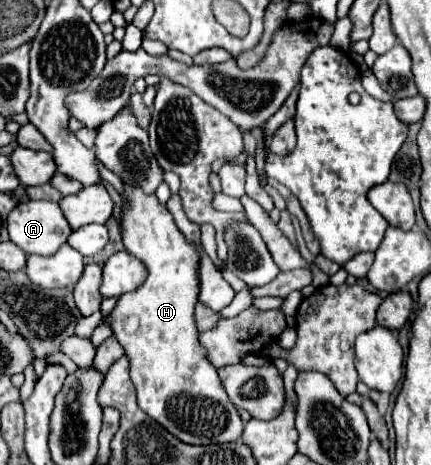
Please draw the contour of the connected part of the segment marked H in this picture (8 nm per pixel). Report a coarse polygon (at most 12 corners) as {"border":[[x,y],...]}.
{"border":[[123,185],[123,243],[147,265],[105,315],[137,403],[183,443],[241,417],[199,343],[199,251]]}

